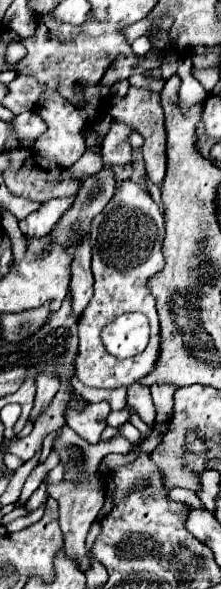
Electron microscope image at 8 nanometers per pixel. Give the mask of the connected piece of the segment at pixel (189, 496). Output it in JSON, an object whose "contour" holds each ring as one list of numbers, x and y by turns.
{"contour":[[179,487,173,488,168,492,168,498,189,506,194,506,195,508,205,508,197,495,193,491,187,489]]}

